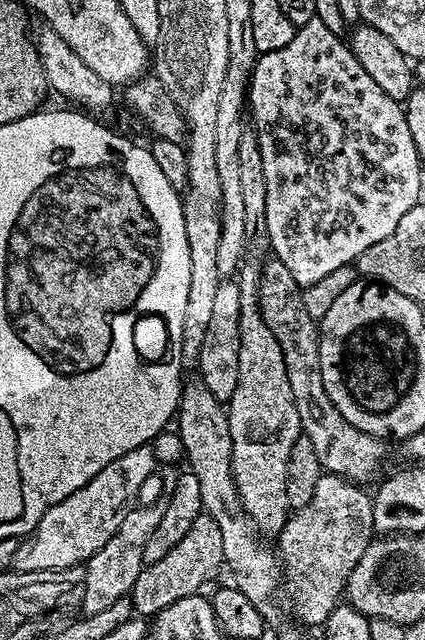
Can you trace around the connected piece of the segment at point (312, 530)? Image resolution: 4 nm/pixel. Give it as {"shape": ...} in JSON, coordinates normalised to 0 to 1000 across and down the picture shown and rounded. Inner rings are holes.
{"shape":[[[758,741],[734,783],[699,794],[649,838],[668,917],[682,922],[678,948],[689,966],[713,975],[765,975],[781,952],[800,945],[828,889],[838,889],[871,844],[882,841],[880,783],[842,761],[840,753],[795,742]]]}

